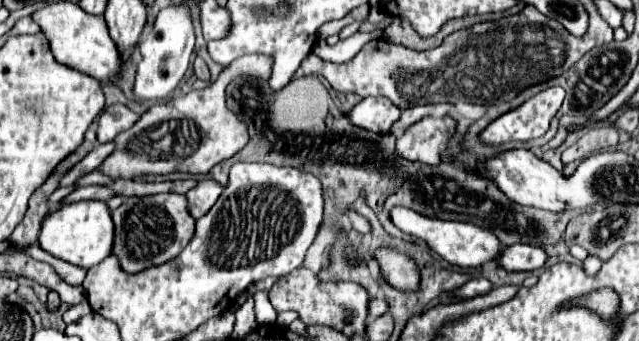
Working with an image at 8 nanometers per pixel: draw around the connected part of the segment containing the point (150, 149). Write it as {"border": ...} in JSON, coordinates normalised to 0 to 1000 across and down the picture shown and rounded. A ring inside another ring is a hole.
{"border":[[[383,161],[377,173],[368,173],[362,191],[355,191],[349,202],[349,214],[343,220],[343,232],[333,238],[330,249],[324,249],[321,261],[299,267],[293,279],[277,279],[274,296],[268,296],[268,302],[239,308],[236,320],[230,320],[221,337],[221,349],[202,384],[192,384],[189,396],[183,396],[183,408],[180,408],[183,437],[158,484],[158,501],[164,501],[167,513],[196,519],[196,525],[211,525],[218,513],[233,513],[233,507],[252,513],[252,507],[274,507],[274,501],[318,507],[318,513],[327,507],[340,478],[371,455],[390,413],[390,390],[387,390],[383,361],[365,326],[358,326],[352,308],[352,255],[362,243],[365,226],[374,226],[383,214],[390,214],[390,220],[399,214],[399,226],[421,232],[424,191],[427,191],[427,173],[421,173],[421,161]]]}

